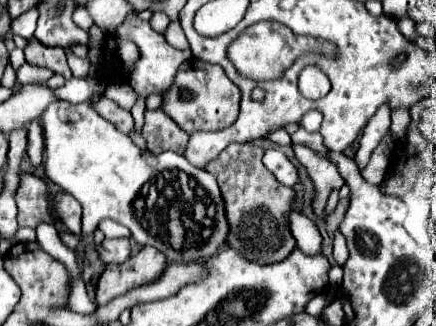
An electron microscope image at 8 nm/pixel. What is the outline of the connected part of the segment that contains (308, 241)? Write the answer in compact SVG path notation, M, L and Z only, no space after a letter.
M291 210L287 214L287 222L289 222L293 238L297 240L299 250L303 250L305 254L317 254L321 250L321 240L323 238L321 238L317 226L309 218L305 218L303 214Z

